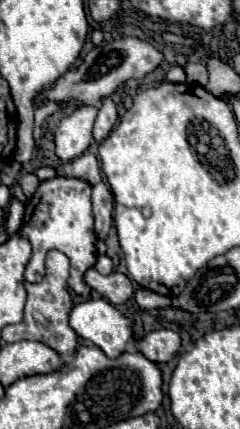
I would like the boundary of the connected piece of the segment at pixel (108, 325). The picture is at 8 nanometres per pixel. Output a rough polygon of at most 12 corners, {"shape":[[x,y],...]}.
{"shape":[[105,299],[73,307],[69,325],[107,357],[133,339],[133,319]]}

